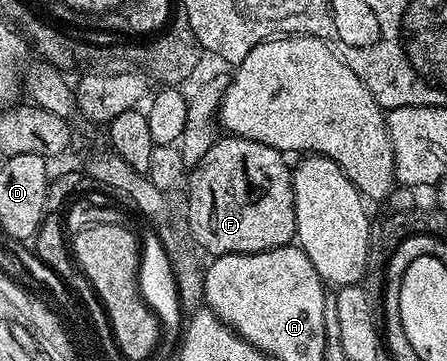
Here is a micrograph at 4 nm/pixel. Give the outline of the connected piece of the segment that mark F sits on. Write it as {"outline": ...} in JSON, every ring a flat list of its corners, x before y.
{"outline":[[230,135,220,136,205,151,205,155,199,160,198,165,190,170,185,181,187,187,187,229,186,232,203,248,204,254,220,257,226,253,260,253,276,249,282,245,292,244,295,236,295,196,293,195,293,183,291,182,292,166,287,166,288,158,273,147,265,147,265,143,257,143,253,139,244,137,233,137]]}

